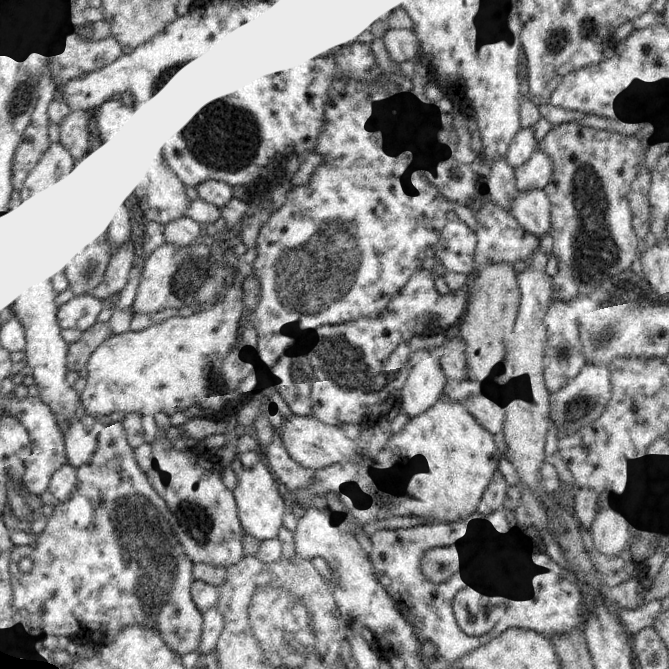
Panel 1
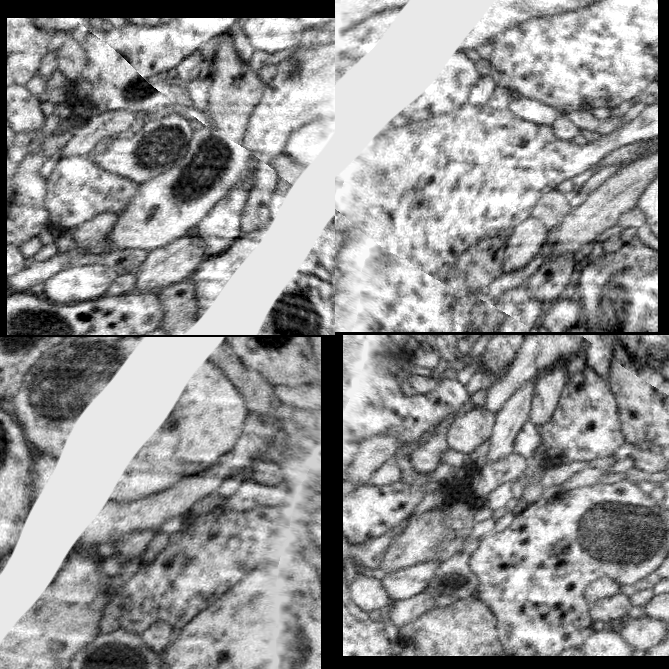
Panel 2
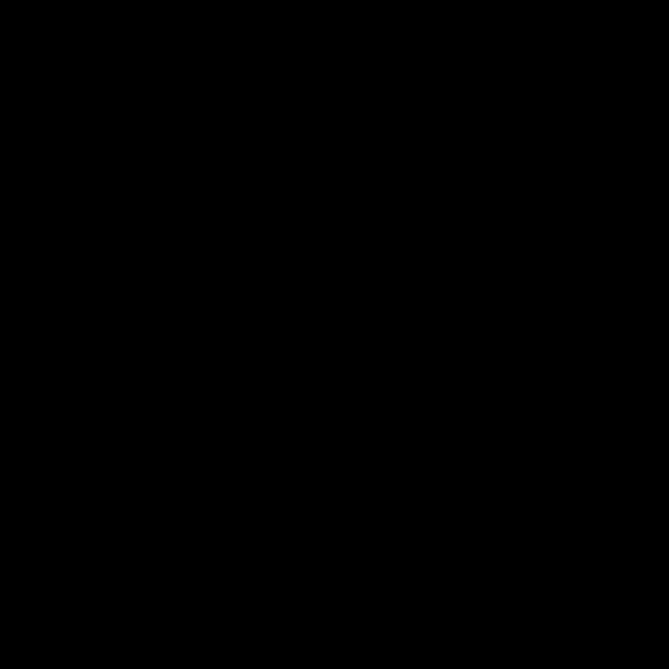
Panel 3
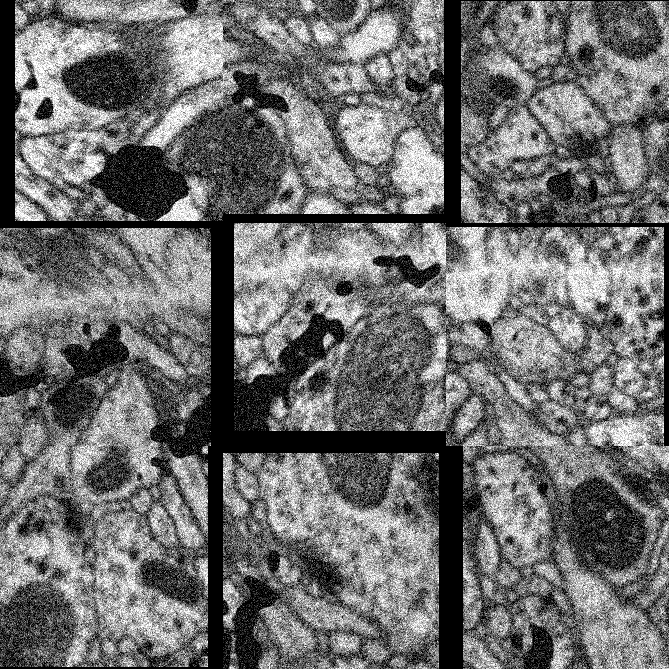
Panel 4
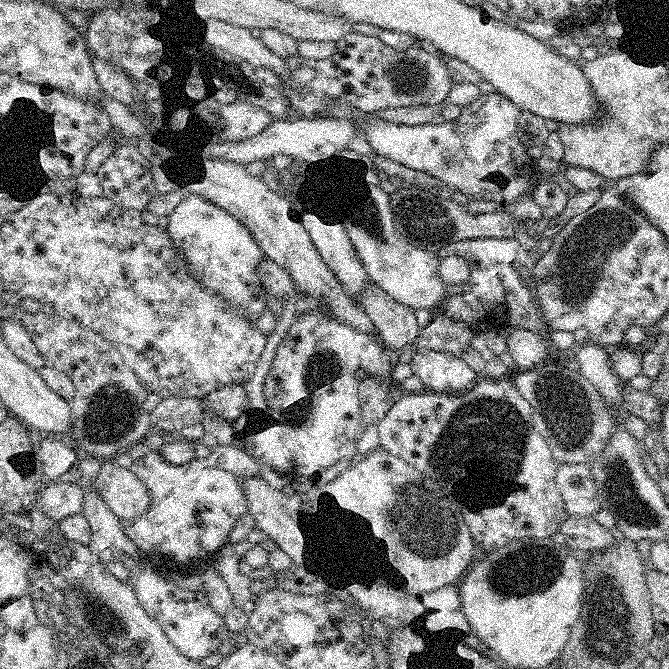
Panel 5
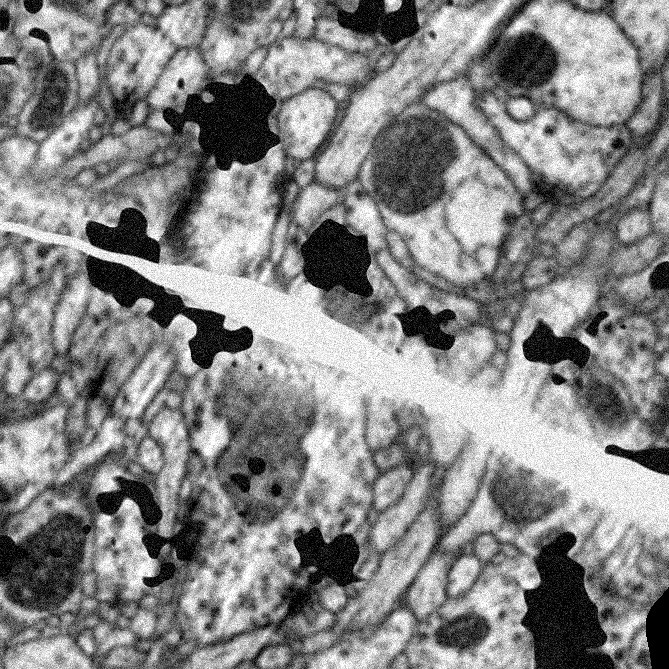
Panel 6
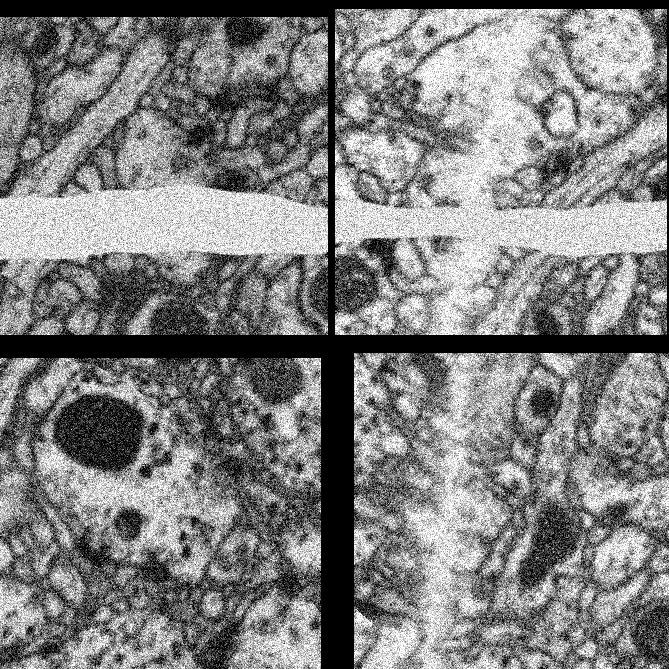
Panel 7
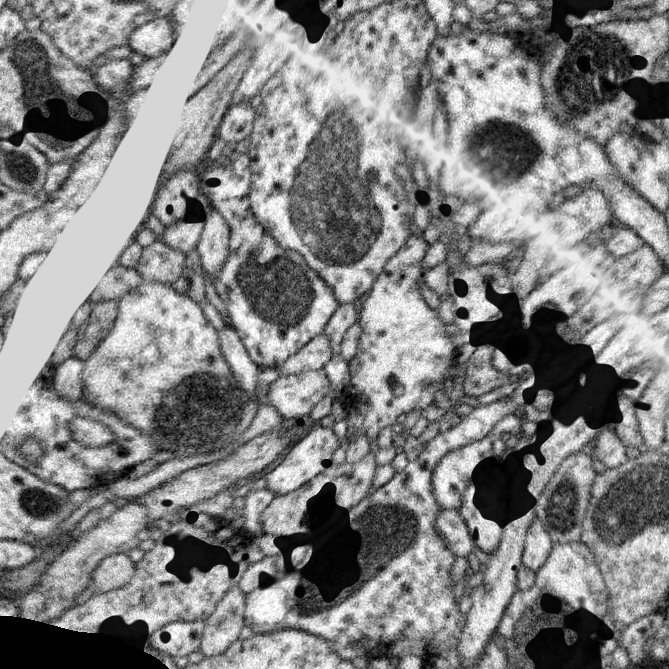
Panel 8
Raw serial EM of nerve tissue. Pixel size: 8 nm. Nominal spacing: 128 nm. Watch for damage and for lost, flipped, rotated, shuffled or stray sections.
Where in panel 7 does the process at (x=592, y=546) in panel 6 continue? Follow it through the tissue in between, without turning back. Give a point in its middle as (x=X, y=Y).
(x=625, y=549)

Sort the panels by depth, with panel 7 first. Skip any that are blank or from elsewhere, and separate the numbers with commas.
7, 1, 8, 6, 4, 2, 5

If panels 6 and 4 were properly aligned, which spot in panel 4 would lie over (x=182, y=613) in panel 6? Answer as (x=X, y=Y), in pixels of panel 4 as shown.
(x=470, y=582)

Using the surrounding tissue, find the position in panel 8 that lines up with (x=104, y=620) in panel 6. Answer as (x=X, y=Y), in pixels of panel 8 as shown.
(x=529, y=17)

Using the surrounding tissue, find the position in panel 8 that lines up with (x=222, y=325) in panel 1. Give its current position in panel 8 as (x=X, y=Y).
(x=388, y=301)

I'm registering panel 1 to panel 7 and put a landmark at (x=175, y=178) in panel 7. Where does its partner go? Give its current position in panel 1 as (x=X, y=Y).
(x=154, y=362)

